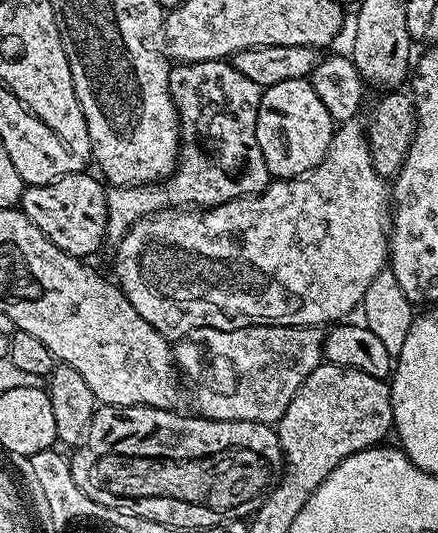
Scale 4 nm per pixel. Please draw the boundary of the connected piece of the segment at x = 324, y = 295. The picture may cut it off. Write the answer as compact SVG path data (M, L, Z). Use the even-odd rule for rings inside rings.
M362 119L344 120L335 129L335 134L329 142L329 150L325 150L325 158L313 170L309 170L303 176L294 176L292 180L272 179L263 192L255 196L242 196L236 200L230 200L224 204L218 204L216 208L208 208L202 212L199 210L164 210L158 214L144 216L138 220L123 239L118 241L115 252L115 276L123 292L134 302L135 309L165 337L170 337L171 332L179 331L186 334L193 326L204 328L216 328L217 330L237 330L238 328L252 328L258 324L265 326L277 326L278 328L309 328L312 326L331 326L342 321L351 311L358 309L363 303L366 290L373 278L381 269L389 264L389 184L384 177L377 174L371 157L371 146L365 124ZM167 240L171 240L171 252L179 256L183 252L183 261L180 262L179 280L183 283L183 312L175 313L175 308L167 304L162 308L155 295L159 288L155 284L167 284L171 280L171 256L167 253Z

